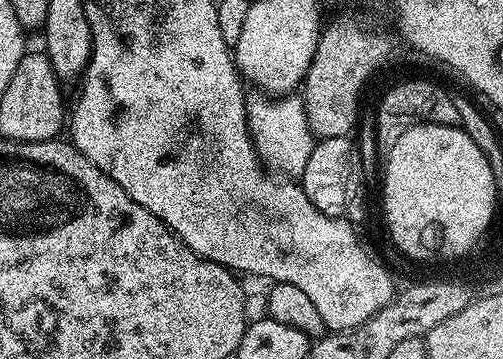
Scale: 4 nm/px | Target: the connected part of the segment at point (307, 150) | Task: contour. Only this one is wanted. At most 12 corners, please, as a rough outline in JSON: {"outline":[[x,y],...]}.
{"outline":[[302,96],[247,106],[272,174],[302,178],[317,140]]}

